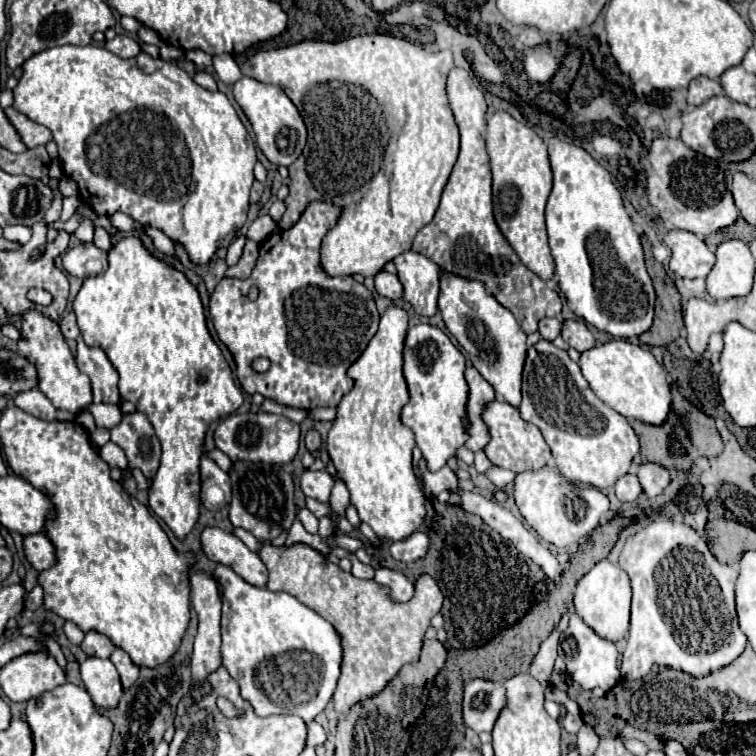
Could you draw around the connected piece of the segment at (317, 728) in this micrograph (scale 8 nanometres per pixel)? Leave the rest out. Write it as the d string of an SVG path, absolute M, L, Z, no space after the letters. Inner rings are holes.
M311 722L307 724L307 739L306 745L310 747L317 747L323 744L327 739L327 735L322 727L316 723ZM319 741L319 744L315 744Z

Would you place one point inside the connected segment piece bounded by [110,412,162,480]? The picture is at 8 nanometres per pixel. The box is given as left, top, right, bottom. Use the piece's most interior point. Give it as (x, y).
(134, 435)

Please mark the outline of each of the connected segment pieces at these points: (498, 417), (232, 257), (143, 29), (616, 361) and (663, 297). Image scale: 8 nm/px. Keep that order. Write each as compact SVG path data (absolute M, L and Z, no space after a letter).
M500 400L490 402L484 412L484 420L492 436L484 452L492 464L506 468L506 470L514 470L514 472L528 472L528 470L544 468L550 462L550 448L544 442L540 430L534 424L528 424L526 420L522 420L520 412L512 408L510 404L504 404Z
M240 235L234 239L232 244L230 244L230 248L228 248L228 256L226 256L226 264L228 264L228 266L234 266L234 264L240 260L245 241L246 237Z
M142 25L137 32L138 40L144 44L152 44L156 46L162 46L164 41L161 39L159 34L154 30Z
M610 340L584 352L578 364L594 394L618 414L652 426L660 426L666 422L672 404L670 384L666 380L662 364L656 362L650 350L626 340Z
M664 278L664 282L656 282L656 316L654 316L654 324L652 328L642 336L642 340L646 344L652 346L666 346L670 344L676 336L678 336L678 328L684 326L684 322L680 320L682 314L678 314L678 292L672 284L670 278Z

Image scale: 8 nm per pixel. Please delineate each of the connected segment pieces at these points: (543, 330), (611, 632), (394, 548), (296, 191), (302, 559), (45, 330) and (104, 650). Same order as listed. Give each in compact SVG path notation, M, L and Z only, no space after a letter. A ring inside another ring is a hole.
M544 318L540 320L540 334L544 340L552 342L556 336L560 336L560 330L562 330L562 322L556 320L556 318Z
M600 560L588 574L584 574L574 590L574 610L576 614L604 640L618 642L628 636L630 626L630 578L628 574L608 562Z
M416 532L414 536L410 536L404 542L392 542L388 548L388 554L394 560L402 560L402 562L414 562L418 558L424 558L430 546L430 538L424 532Z
M388 34L354 36L354 38L348 38L348 40L342 40L342 42L304 40L304 42L284 46L284 48L276 48L276 50L260 50L250 60L246 60L242 64L242 74L244 76L250 76L250 78L254 78L258 82L274 84L274 86L282 88L286 92L286 96L300 110L300 114L304 118L304 124L308 128L308 144L306 144L302 156L288 168L292 182L290 182L290 194L284 200L286 212L284 212L284 216L280 220L282 230L294 226L296 220L302 216L302 212L306 210L306 206L312 200L322 200L322 202L328 202L328 204L334 204L334 206L342 208L342 218L338 220L338 224L332 230L326 232L326 236L324 236L324 240L320 244L320 266L328 276L342 276L342 274L346 274L346 276L362 274L364 278L376 276L384 268L386 262L394 260L402 252L408 252L416 232L420 228L424 228L434 218L434 212L436 212L438 202L440 202L440 194L442 194L442 190L444 190L444 186L448 182L448 176L452 172L452 166L454 166L454 162L458 158L458 126L454 122L454 116L452 116L452 110L450 110L450 104L448 104L448 98L446 98L446 78L448 78L448 72L452 68L454 68L452 52L442 50L442 52L430 54L420 44L412 44L412 42L404 40L404 38L394 38L394 36L388 36ZM386 114L408 114L408 120L404 120L404 124L400 124L400 128L396 128L396 136L392 136L392 144L388 144L390 128L388 128L388 122L386 122ZM378 150L384 152L380 158L378 158Z
M264 544L258 554L270 574L268 590L292 594L328 620L346 640L342 676L332 696L338 714L346 714L354 704L378 696L402 666L418 662L424 632L442 608L442 592L430 576L418 578L414 598L408 604L396 604L386 588L378 586L374 580L358 580L342 572L310 546L294 544L288 548L274 548L272 544Z
M32 310L22 316L22 340L18 342L18 352L32 360L38 368L40 376L40 392L60 410L68 410L72 414L84 412L92 404L92 388L86 374L82 374L76 366L74 356L60 332L60 326L54 320L48 320L40 312Z
M88 632L80 648L86 652L86 656L96 658L110 658L110 654L114 652L114 644L106 636L100 636L98 632Z

